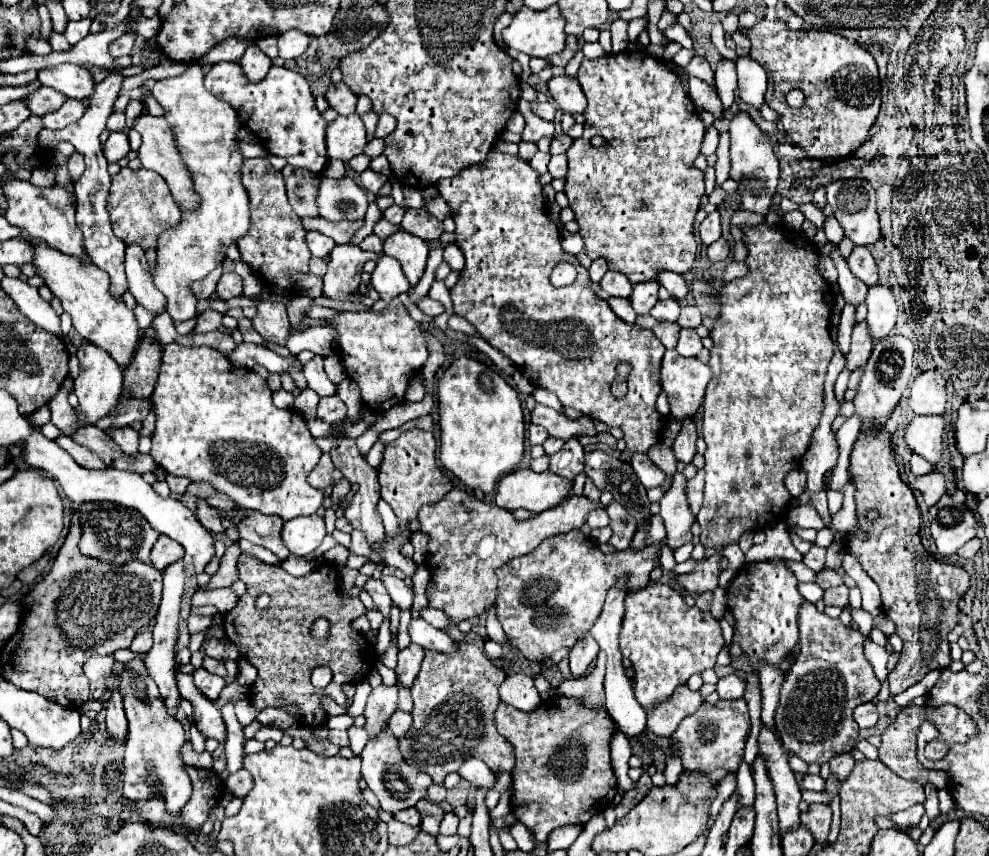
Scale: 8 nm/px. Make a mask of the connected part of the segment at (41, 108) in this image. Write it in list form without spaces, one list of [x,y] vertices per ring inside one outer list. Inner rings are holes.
[[[38,87],[34,93],[26,95],[20,101],[24,101],[28,105],[32,115],[40,115],[42,117],[42,115],[46,115],[50,111],[56,111],[66,101],[66,97],[60,95],[58,91],[52,91],[50,87]]]

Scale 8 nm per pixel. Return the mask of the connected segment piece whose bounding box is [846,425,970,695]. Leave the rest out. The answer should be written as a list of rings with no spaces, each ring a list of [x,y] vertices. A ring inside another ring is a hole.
[[[866,427],[860,431],[852,455],[850,455],[850,477],[856,487],[856,511],[862,521],[862,527],[868,529],[870,537],[866,543],[858,543],[854,535],[848,535],[846,549],[858,557],[862,569],[878,583],[882,593],[882,605],[886,607],[884,613],[896,623],[896,633],[904,641],[904,649],[900,655],[900,661],[894,671],[888,673],[888,685],[890,691],[902,693],[910,685],[918,683],[930,669],[944,669],[950,665],[950,645],[946,635],[958,625],[958,601],[970,587],[970,575],[962,567],[956,565],[944,565],[940,561],[934,561],[926,549],[922,547],[920,539],[920,509],[918,503],[910,491],[910,487],[900,479],[898,465],[894,461],[894,447],[892,441],[886,437],[886,427]],[[868,511],[878,511],[878,519],[870,521],[866,517]]]

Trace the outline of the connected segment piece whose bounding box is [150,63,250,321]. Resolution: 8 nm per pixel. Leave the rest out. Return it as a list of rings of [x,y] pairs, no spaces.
[[[194,63],[186,73],[170,79],[160,79],[152,87],[152,95],[164,109],[164,119],[172,125],[176,147],[188,171],[192,173],[194,191],[200,195],[200,205],[192,211],[182,211],[178,225],[166,229],[158,237],[156,263],[150,269],[154,285],[168,301],[168,313],[176,321],[192,319],[198,299],[190,285],[202,281],[226,259],[226,249],[236,243],[250,227],[250,199],[242,185],[242,163],[238,139],[238,113],[212,93],[206,91],[200,65]]]

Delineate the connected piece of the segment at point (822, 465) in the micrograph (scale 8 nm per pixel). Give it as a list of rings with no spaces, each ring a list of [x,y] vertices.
[[[832,335],[832,341],[834,341],[834,355],[832,355],[832,361],[830,361],[828,373],[826,373],[826,399],[824,399],[826,407],[824,407],[824,415],[822,415],[822,419],[820,419],[820,427],[816,427],[814,437],[812,437],[812,443],[810,443],[810,447],[808,447],[808,451],[806,451],[804,459],[802,459],[802,469],[808,473],[808,485],[806,485],[806,491],[798,497],[798,505],[812,505],[810,495],[814,495],[814,493],[818,493],[818,491],[824,489],[822,477],[824,477],[824,473],[826,473],[828,469],[832,469],[832,467],[836,465],[836,461],[838,461],[838,445],[836,445],[836,439],[834,439],[834,435],[832,435],[832,431],[830,431],[830,425],[832,425],[832,421],[840,415],[840,403],[838,403],[836,397],[834,397],[834,383],[836,383],[838,373],[840,373],[842,367],[844,367],[844,359],[846,359],[846,357],[842,355],[842,351],[840,351],[840,347],[838,347],[836,335]]]

